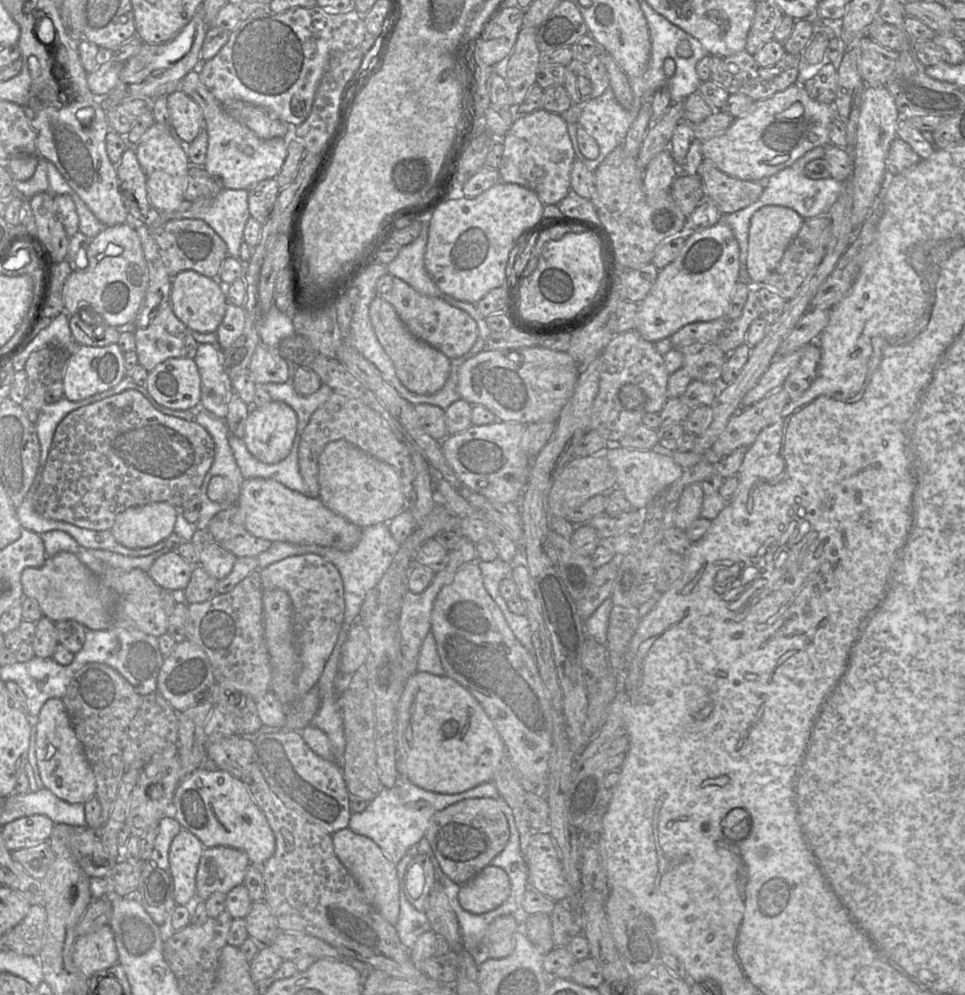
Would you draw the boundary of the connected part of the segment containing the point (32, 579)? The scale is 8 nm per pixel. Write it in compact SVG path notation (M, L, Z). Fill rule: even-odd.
M61 551L46 557L42 567L27 567L21 573L24 597L37 600L43 616L53 622L75 620L86 628L104 630L112 626L111 592L75 553Z

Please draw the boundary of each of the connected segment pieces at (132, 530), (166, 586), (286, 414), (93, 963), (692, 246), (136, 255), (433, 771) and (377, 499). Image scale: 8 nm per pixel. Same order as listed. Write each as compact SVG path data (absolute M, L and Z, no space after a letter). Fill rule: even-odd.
M167 502L129 507L117 515L110 531L115 540L125 547L153 546L174 532L178 509Z
M177 551L159 556L148 570L148 574L164 590L184 590L190 581L194 566Z
M274 401L260 407L250 407L246 421L244 442L249 452L259 461L275 464L291 452L297 432L298 417L294 409L282 401Z
M109 924L102 926L99 930L79 936L74 942L73 962L86 978L90 978L98 971L108 969L119 961L114 934Z
M723 221L688 235L680 254L659 270L657 279L647 296L638 303L635 330L647 341L669 338L681 327L697 321L711 321L726 317L732 293L739 282L739 245L729 227Z
M128 223L107 226L90 239L88 266L72 271L63 286L65 313L91 311L102 316L104 323L118 329L132 325L148 286L148 269L139 236Z
M415 672L404 686L396 709L396 743L406 764L408 780L425 790L457 794L492 781L506 755L506 747L482 705L461 684L448 676Z
M345 439L329 442L324 447L318 467L319 499L327 508L360 528L389 523L407 507L396 469Z

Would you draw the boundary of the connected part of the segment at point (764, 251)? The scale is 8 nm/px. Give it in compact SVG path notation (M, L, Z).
M766 205L751 217L747 254L747 275L750 284L761 285L778 266L786 248L799 232L804 219L793 209L780 205Z

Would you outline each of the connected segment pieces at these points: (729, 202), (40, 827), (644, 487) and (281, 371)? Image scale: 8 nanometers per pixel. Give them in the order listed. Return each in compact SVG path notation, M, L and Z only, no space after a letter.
M705 158L698 168L698 176L706 198L714 200L723 214L734 213L756 202L766 186L766 183L730 176Z
M34 814L15 819L1 829L6 847L10 851L15 851L48 841L53 827L54 823L49 817Z
M624 447L604 449L604 453L616 476L616 488L621 490L634 510L643 511L669 485L677 481L683 468L670 456L653 450L637 450Z
M262 342L253 353L248 372L257 385L284 383L289 376L287 361L280 356L278 347L270 347Z

